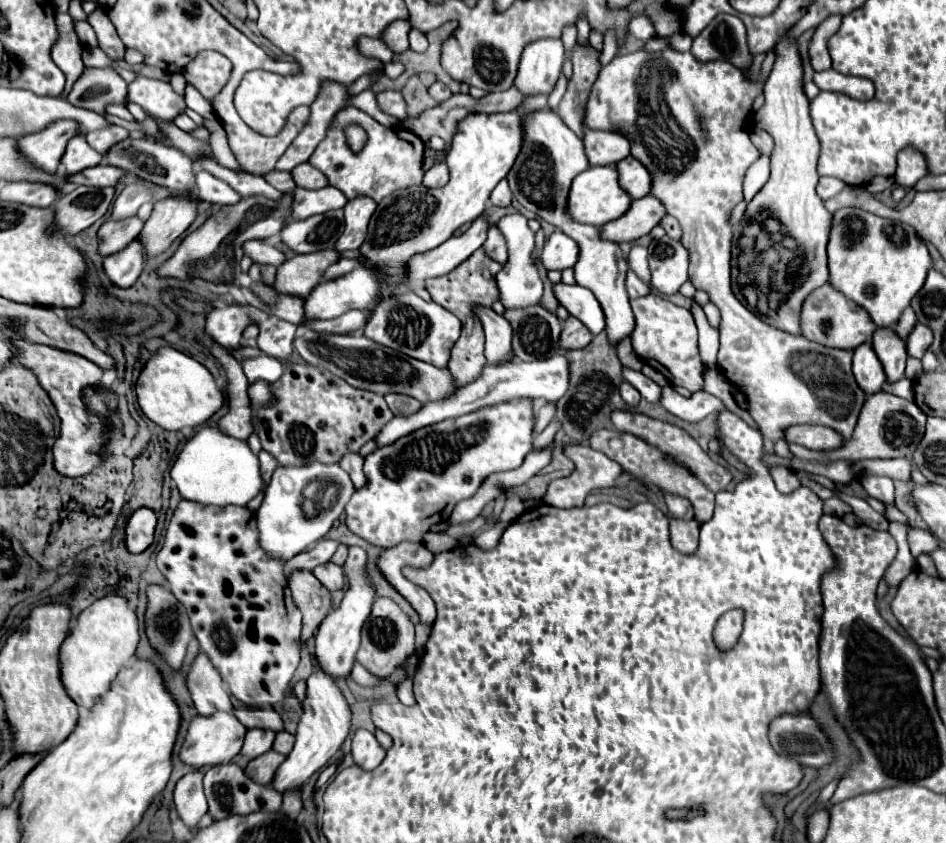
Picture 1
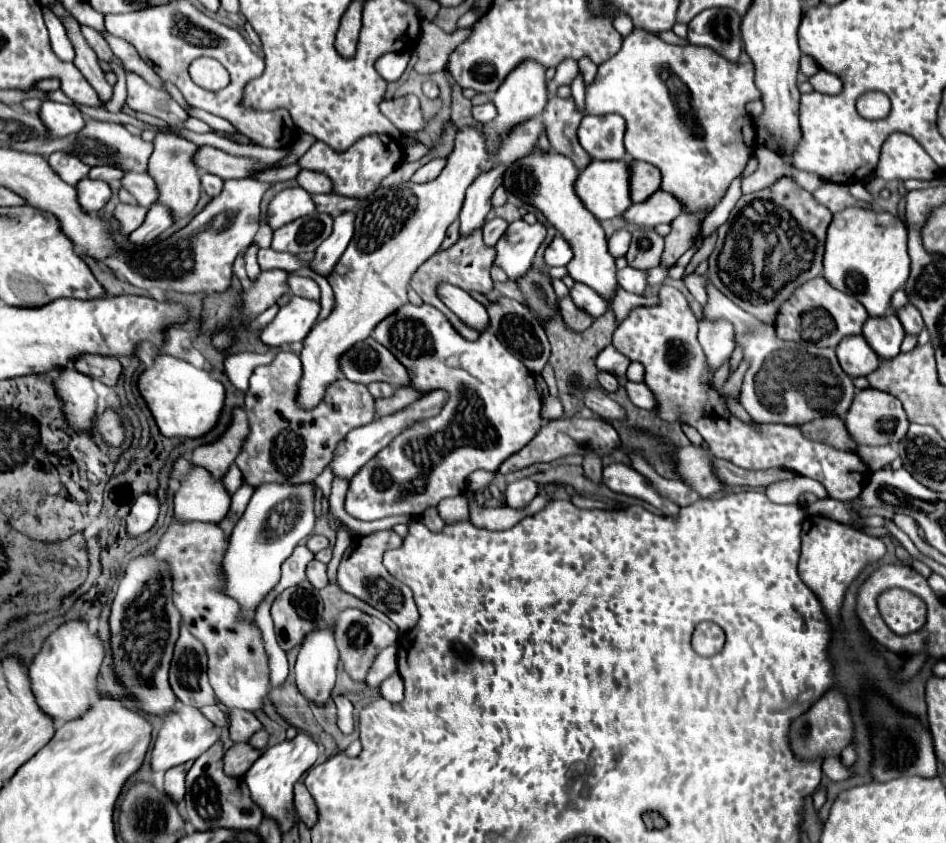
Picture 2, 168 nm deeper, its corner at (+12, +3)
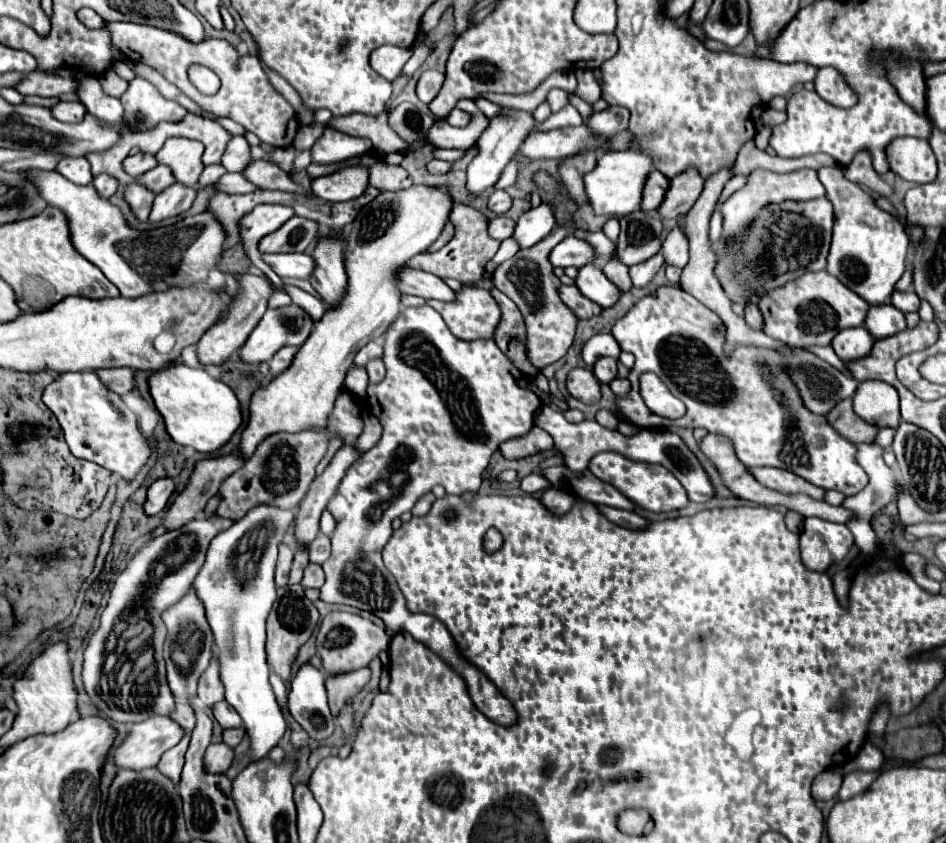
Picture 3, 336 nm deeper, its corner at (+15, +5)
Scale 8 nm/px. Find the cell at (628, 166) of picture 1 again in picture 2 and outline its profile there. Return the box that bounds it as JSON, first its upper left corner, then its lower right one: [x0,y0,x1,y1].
[630,162,660,202]

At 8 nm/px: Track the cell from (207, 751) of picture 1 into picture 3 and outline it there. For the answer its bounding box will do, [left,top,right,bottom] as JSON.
[111,716,185,770]

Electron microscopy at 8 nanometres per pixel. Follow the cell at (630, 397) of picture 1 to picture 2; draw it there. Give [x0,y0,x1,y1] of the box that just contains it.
[600,372,620,392]

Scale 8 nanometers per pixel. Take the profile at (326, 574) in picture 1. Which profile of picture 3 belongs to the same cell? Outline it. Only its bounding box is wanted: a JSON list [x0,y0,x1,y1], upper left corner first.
[301,564,325,588]

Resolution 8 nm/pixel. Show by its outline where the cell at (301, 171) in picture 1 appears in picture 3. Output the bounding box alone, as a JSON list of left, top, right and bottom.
[311,166,369,202]

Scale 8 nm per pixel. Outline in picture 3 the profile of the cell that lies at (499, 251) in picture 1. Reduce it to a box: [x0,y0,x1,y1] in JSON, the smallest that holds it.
[489,216,515,240]

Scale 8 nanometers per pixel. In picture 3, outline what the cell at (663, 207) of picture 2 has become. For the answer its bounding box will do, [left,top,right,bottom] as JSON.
[659,168,705,218]

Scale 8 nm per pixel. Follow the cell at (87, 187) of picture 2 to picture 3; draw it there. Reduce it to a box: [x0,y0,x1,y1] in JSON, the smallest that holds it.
[93,174,117,198]

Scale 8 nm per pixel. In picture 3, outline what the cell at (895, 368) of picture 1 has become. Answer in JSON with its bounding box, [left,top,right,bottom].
[865,302,907,340]

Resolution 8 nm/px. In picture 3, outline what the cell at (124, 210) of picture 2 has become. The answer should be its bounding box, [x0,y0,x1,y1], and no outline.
[125,182,155,222]

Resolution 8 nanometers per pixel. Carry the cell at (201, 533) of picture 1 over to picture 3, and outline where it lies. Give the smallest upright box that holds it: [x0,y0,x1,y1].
[197,658,225,706]

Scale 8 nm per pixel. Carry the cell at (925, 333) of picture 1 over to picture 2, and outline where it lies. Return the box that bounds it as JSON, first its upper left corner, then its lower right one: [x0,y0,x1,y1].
[898,304,924,336]

